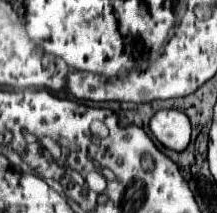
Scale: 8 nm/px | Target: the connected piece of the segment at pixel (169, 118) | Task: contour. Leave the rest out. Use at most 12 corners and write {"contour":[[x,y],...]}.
{"contour":[[159,110],[149,128],[171,150],[191,142],[189,118],[179,110]]}

